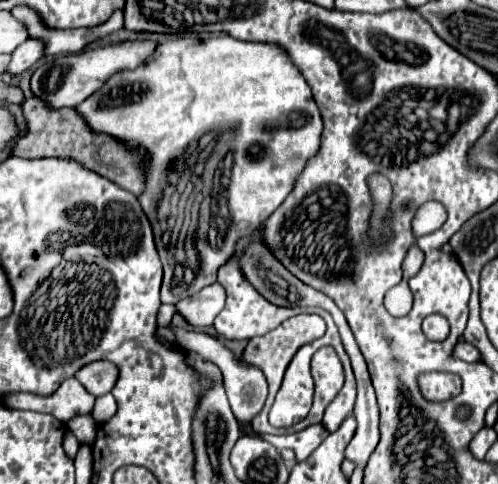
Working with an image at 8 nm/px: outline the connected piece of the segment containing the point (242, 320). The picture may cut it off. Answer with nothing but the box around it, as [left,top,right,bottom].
[215,264,303,340]

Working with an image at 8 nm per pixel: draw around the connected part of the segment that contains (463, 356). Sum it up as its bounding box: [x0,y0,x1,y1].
[453,342,479,362]

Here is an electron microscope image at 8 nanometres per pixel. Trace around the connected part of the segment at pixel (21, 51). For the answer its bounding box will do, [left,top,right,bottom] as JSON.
[7,38,45,76]

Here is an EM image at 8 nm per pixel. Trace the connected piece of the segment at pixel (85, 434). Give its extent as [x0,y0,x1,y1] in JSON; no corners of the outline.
[67,416,97,444]

